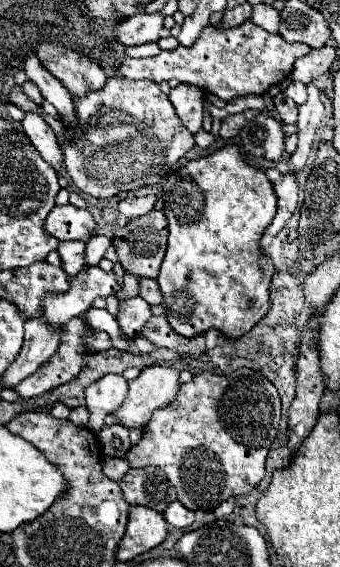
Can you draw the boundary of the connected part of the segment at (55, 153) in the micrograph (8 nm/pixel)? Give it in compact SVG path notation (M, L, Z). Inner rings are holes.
M27 112L21 126L23 126L25 134L29 136L31 144L43 156L43 160L47 160L47 164L51 164L51 168L55 172L61 172L63 170L63 154L61 154L61 146L57 144L55 132L49 128L49 124L41 116Z

